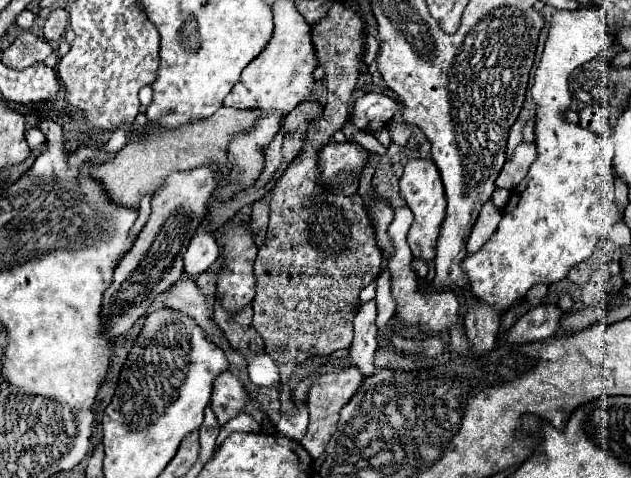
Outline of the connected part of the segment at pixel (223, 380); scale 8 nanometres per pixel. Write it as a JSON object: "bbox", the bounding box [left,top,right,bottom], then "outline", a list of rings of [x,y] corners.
{"bbox":[211,371,249,425],"outline":[[[225,371],[215,379],[211,407],[219,419],[219,425],[239,415],[247,403],[249,403],[247,389],[231,371]]]}

